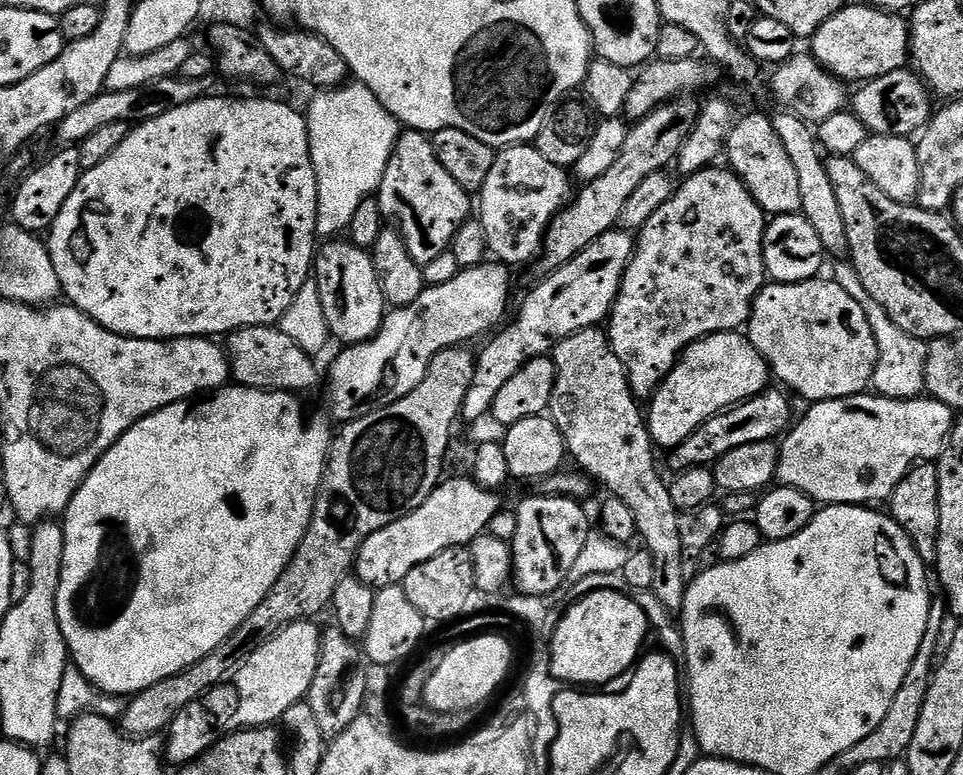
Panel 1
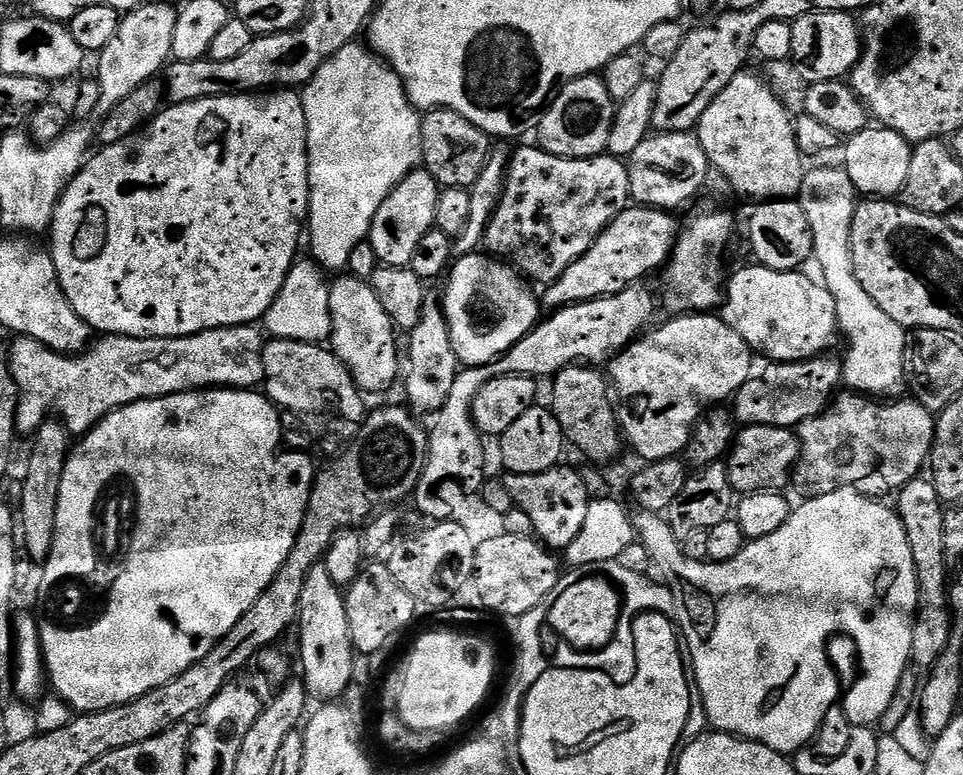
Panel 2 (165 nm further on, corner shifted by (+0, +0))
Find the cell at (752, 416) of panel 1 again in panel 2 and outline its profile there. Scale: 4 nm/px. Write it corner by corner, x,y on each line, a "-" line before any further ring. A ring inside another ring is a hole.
828,358
772,362
767,365
769,368
761,376
749,376
748,381
740,387
734,397
735,419
744,426
773,424
779,428
795,429
812,416
819,416
829,407
837,391
836,383
839,385
842,380
841,365
831,364
824,359

